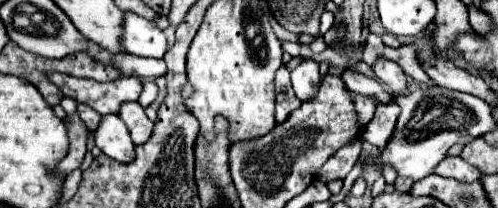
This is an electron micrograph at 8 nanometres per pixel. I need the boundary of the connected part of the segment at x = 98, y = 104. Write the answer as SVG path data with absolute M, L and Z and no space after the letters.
M47 73L47 79L57 85L63 95L93 107L97 113L117 113L119 105L125 101L137 101L141 93L141 79L119 77L109 83L99 83L95 79L77 79L65 73Z

